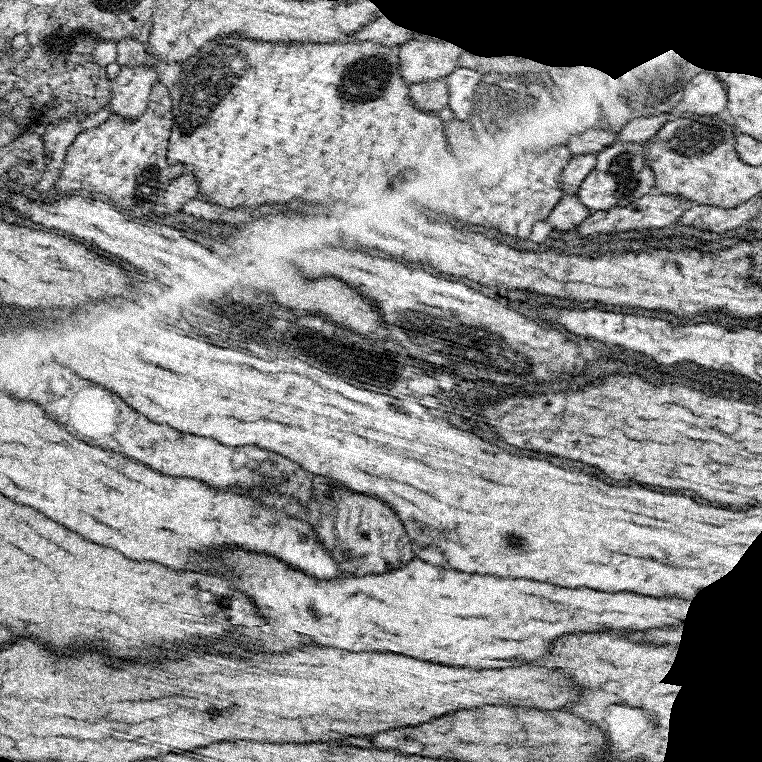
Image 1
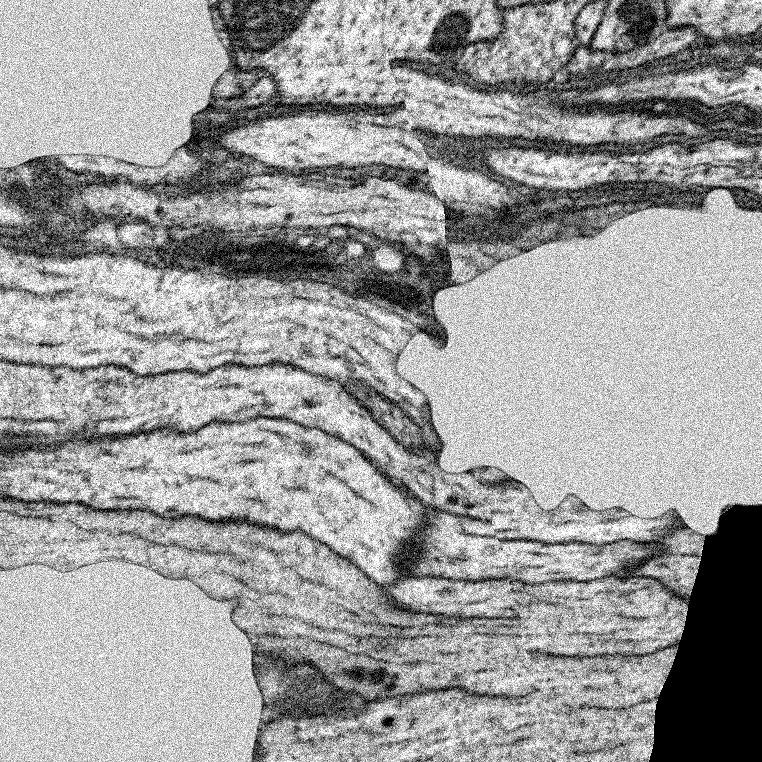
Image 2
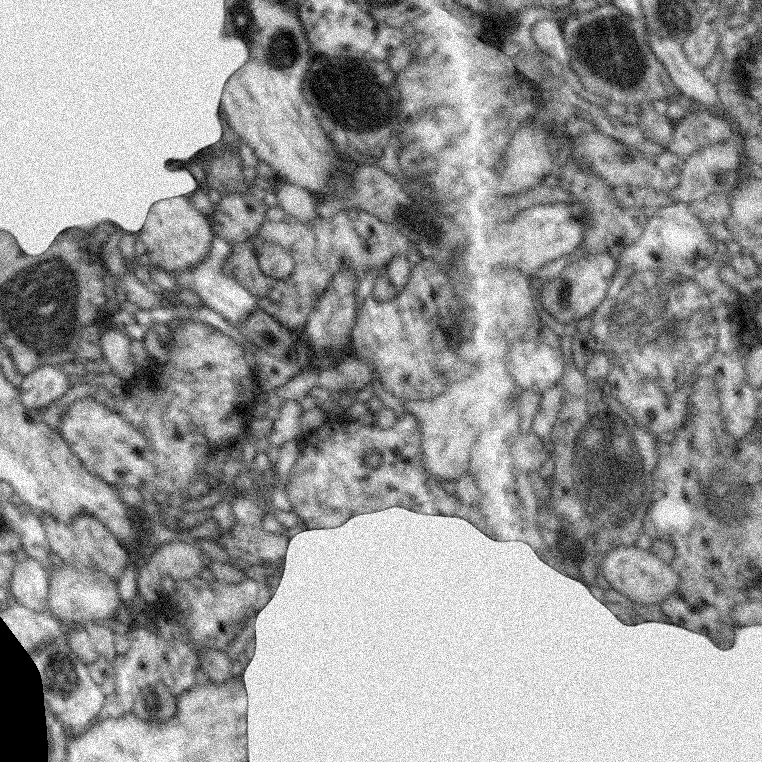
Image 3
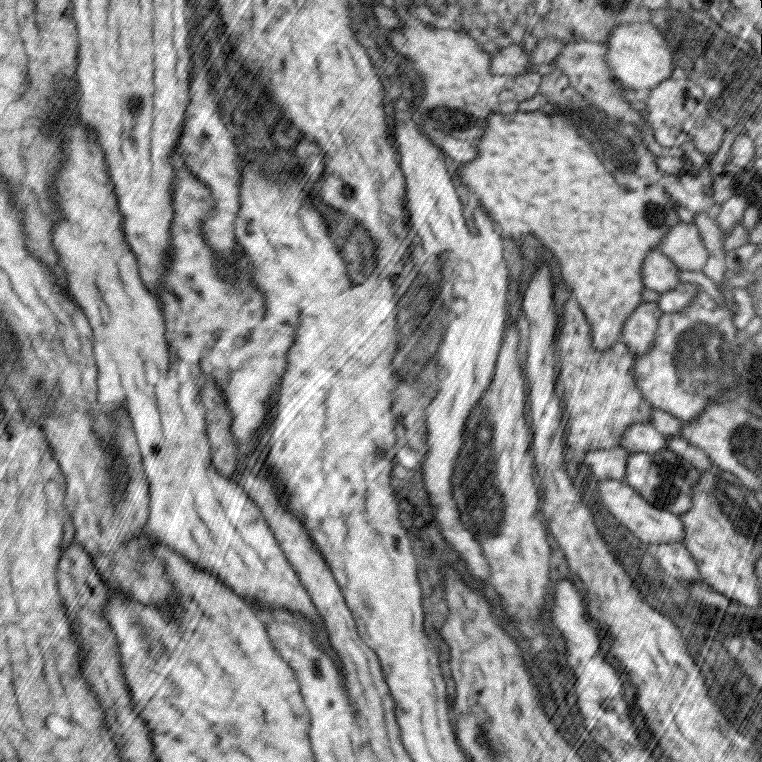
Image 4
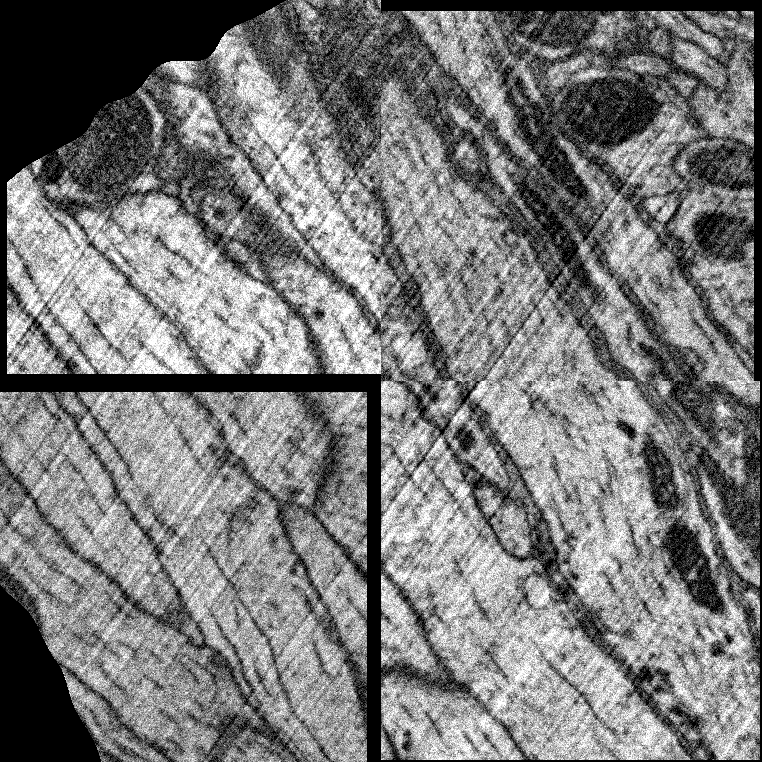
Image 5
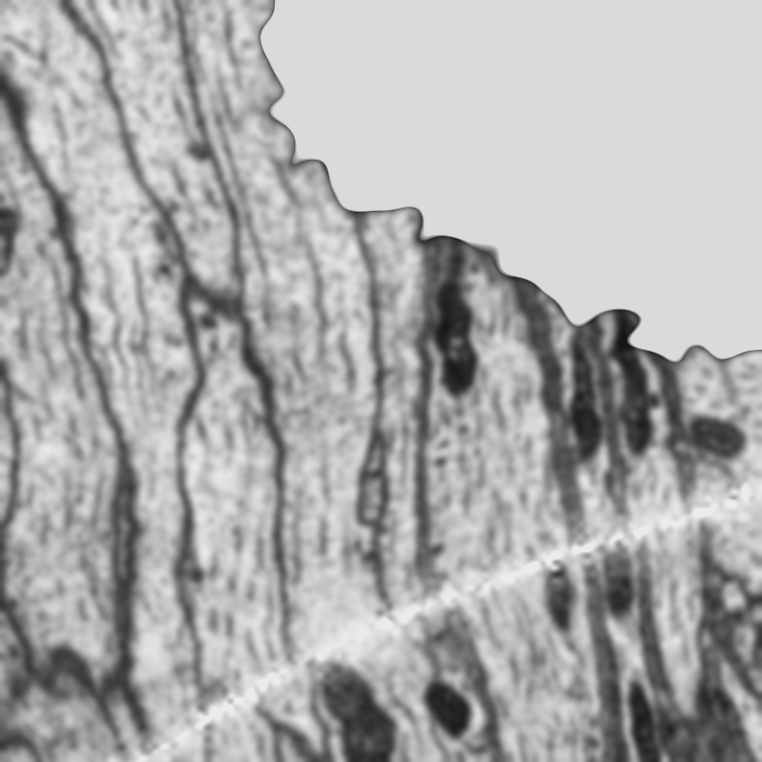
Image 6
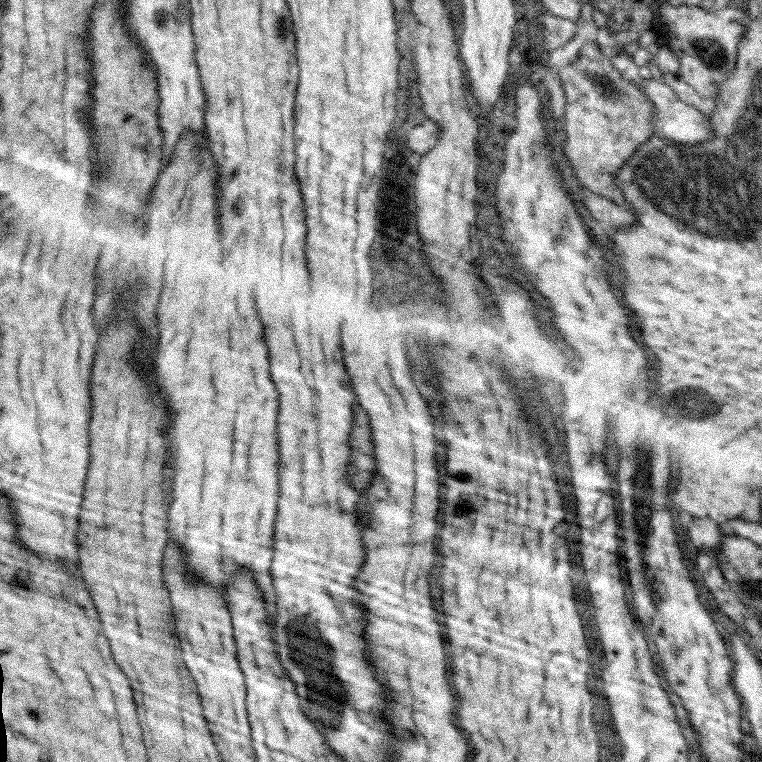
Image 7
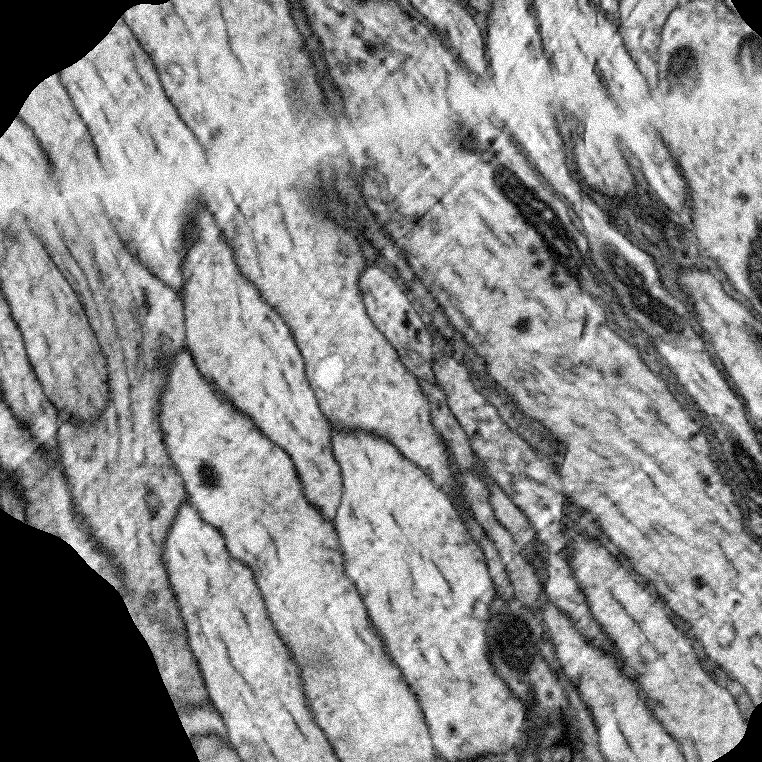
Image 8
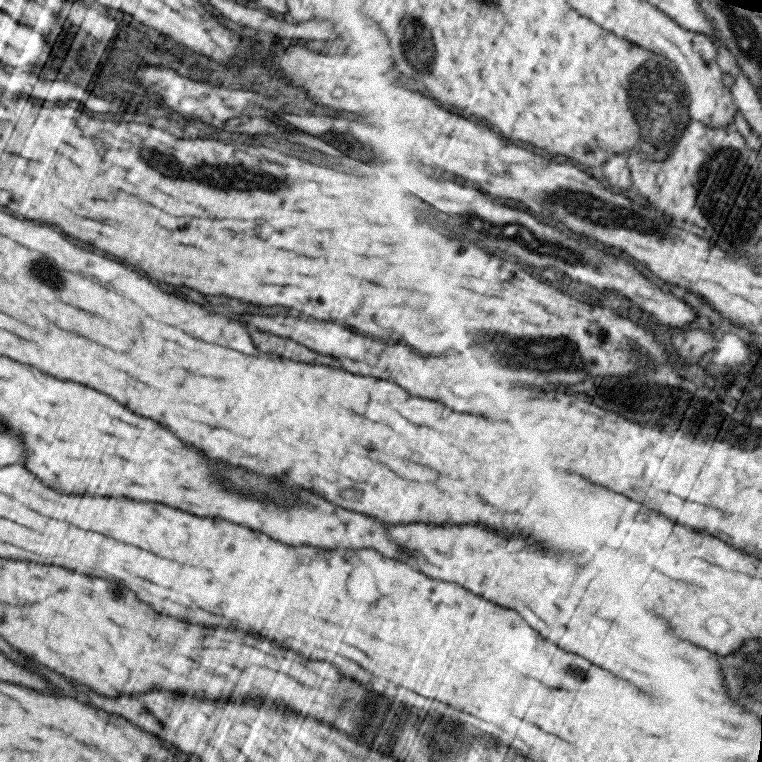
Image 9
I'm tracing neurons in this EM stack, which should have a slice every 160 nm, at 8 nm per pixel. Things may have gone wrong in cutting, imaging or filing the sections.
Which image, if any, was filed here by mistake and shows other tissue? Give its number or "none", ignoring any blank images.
3

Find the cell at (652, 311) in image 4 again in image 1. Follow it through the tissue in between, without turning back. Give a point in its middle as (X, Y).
(459, 135)

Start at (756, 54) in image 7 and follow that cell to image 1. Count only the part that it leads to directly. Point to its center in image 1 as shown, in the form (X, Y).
(190, 15)

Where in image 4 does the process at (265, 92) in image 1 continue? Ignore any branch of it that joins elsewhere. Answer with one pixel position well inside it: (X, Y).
(555, 205)

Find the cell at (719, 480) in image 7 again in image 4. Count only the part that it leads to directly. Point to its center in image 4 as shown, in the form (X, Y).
(601, 400)

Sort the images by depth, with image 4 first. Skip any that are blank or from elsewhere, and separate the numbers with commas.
4, 1, 2, 7, 6, 9, 5, 8

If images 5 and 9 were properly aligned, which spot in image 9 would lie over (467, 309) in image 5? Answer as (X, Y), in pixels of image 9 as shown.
(524, 341)

